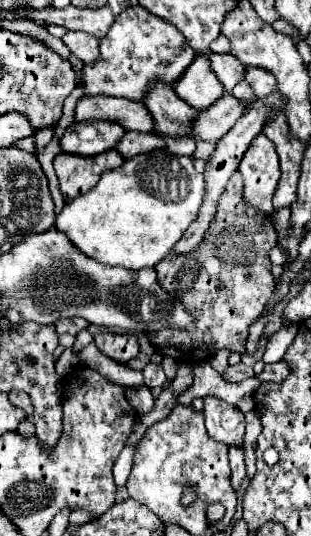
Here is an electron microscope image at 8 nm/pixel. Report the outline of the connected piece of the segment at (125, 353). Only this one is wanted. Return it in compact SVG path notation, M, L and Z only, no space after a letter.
M97 333L93 339L95 339L95 345L99 347L101 353L105 353L107 357L111 357L119 363L127 363L139 353L139 343L137 343L135 335Z

